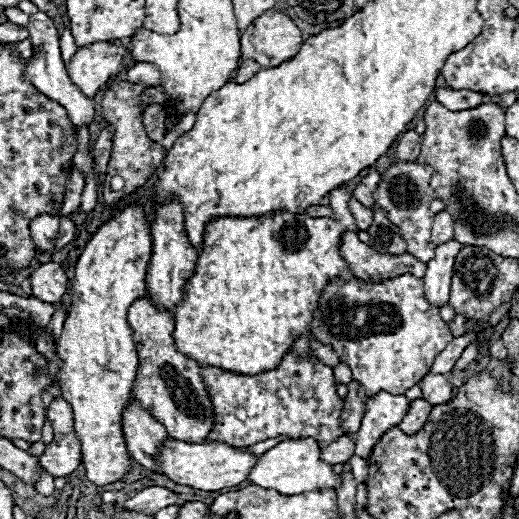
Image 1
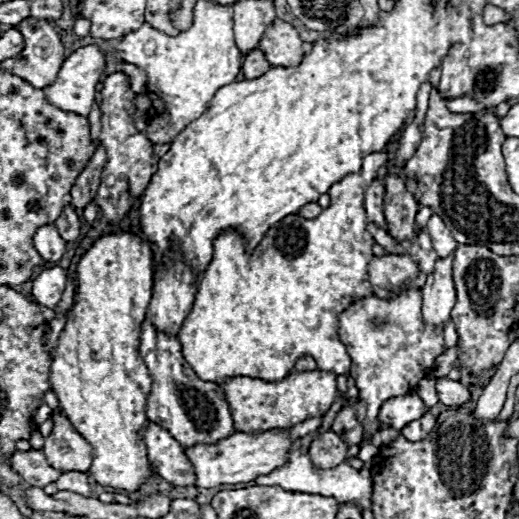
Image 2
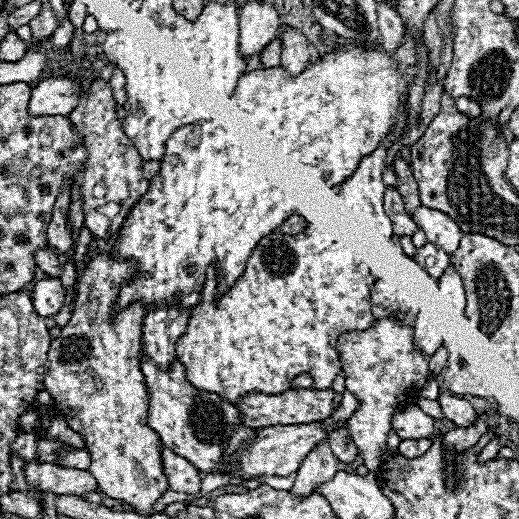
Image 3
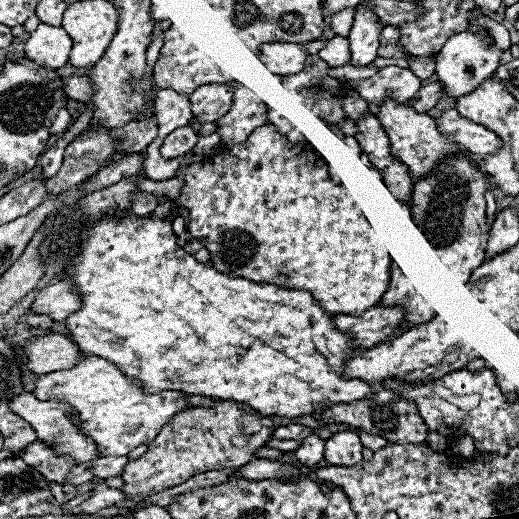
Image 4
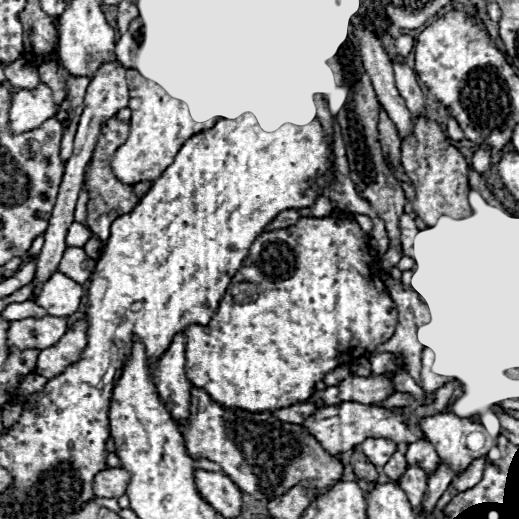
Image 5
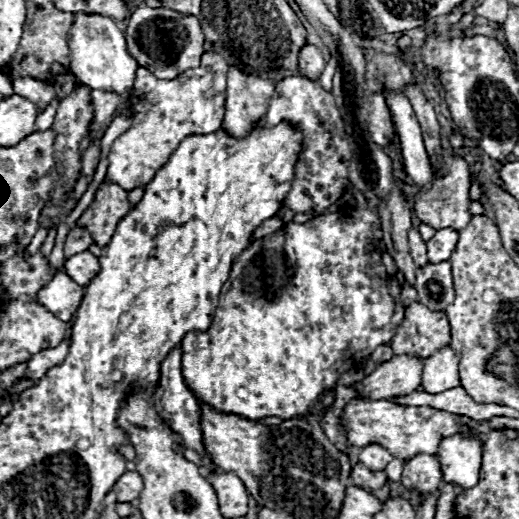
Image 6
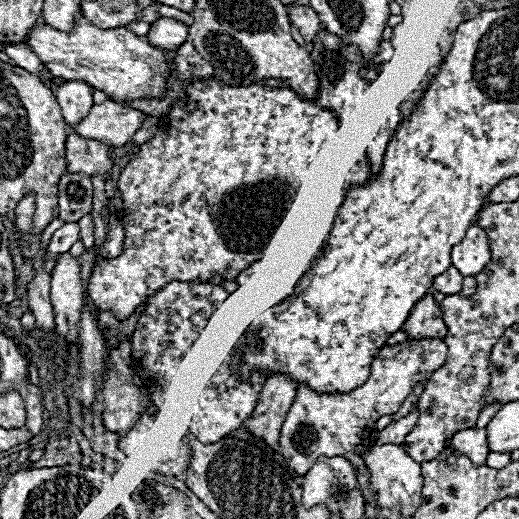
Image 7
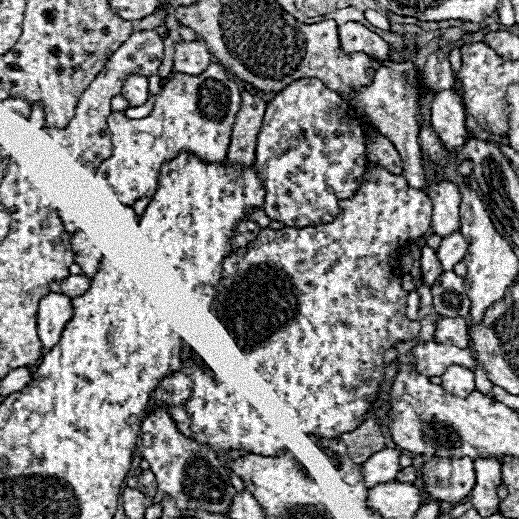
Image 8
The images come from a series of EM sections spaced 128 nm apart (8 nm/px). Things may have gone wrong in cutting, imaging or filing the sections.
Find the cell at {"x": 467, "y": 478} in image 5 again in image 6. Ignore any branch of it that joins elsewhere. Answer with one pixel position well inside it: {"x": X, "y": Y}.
{"x": 445, "y": 510}

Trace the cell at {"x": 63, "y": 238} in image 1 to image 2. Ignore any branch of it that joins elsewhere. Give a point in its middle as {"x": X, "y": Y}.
{"x": 69, "y": 224}

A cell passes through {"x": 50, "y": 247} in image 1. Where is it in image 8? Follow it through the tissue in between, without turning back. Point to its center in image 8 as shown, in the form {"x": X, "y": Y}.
{"x": 74, "y": 287}

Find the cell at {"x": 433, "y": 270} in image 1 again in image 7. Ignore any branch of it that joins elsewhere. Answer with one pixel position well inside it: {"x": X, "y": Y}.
{"x": 73, "y": 96}

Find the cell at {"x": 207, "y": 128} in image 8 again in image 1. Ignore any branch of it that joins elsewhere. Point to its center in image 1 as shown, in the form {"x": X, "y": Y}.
{"x": 198, "y": 60}

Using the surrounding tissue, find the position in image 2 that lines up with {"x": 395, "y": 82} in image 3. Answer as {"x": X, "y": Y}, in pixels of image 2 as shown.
{"x": 388, "y": 90}

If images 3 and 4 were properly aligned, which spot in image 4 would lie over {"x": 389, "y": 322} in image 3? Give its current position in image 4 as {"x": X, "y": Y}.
{"x": 258, "y": 120}

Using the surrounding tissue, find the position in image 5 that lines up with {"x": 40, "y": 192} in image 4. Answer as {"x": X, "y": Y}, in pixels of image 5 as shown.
{"x": 399, "y": 87}

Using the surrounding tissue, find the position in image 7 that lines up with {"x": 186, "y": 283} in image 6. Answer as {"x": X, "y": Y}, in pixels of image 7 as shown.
{"x": 351, "y": 256}

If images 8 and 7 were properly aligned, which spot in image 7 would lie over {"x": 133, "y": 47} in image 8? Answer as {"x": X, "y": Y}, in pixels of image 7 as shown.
{"x": 375, "y": 492}

